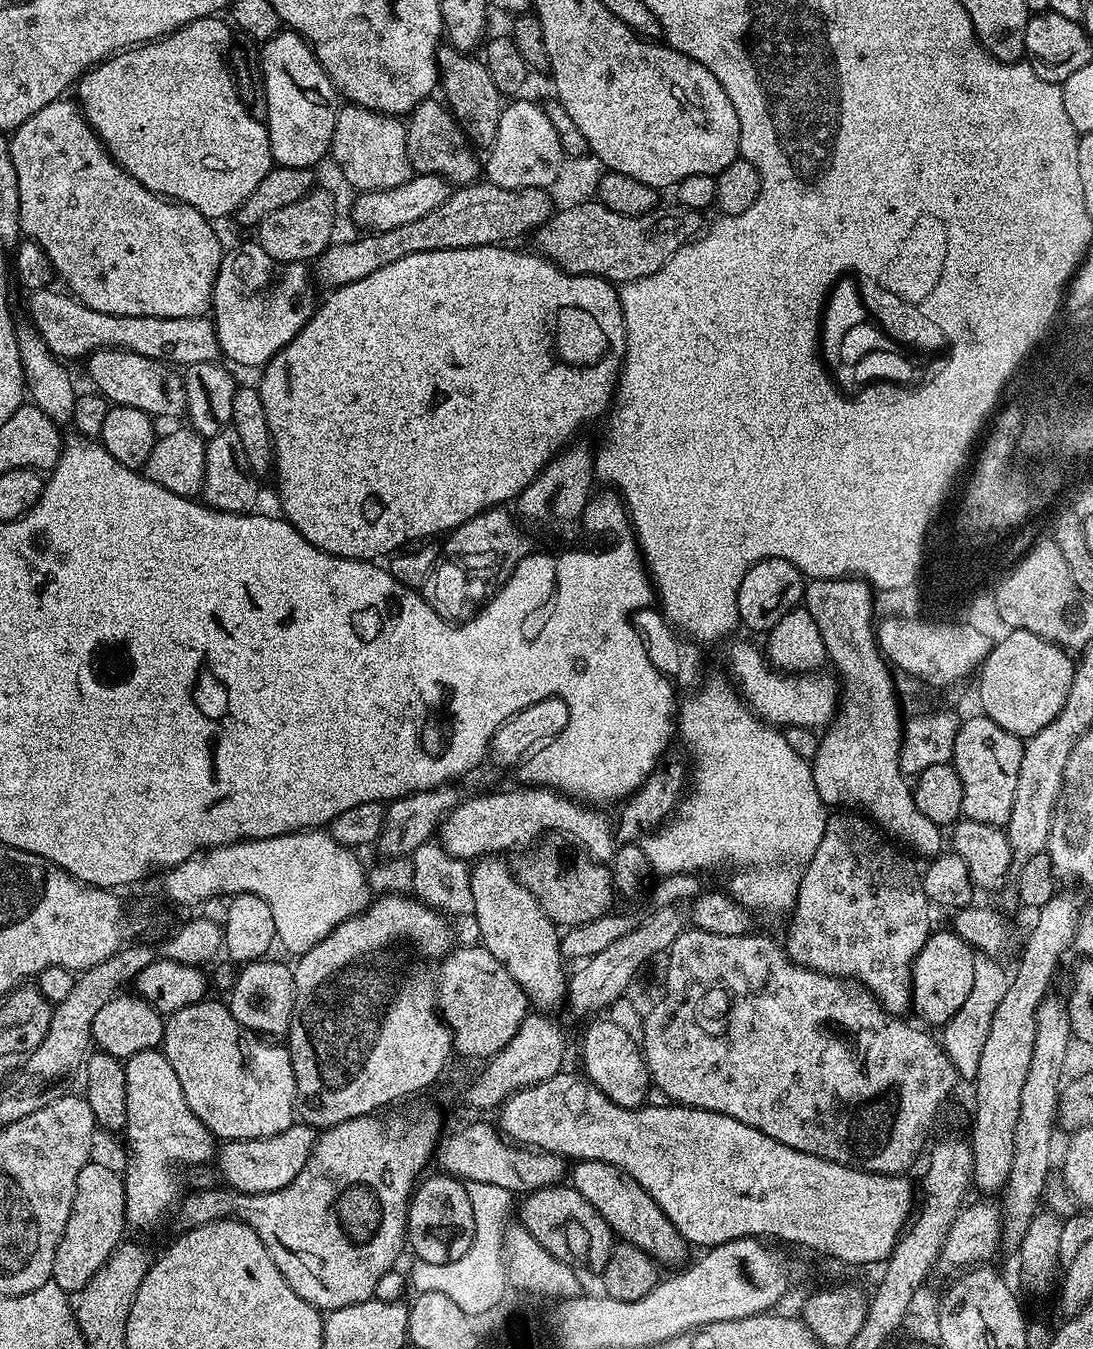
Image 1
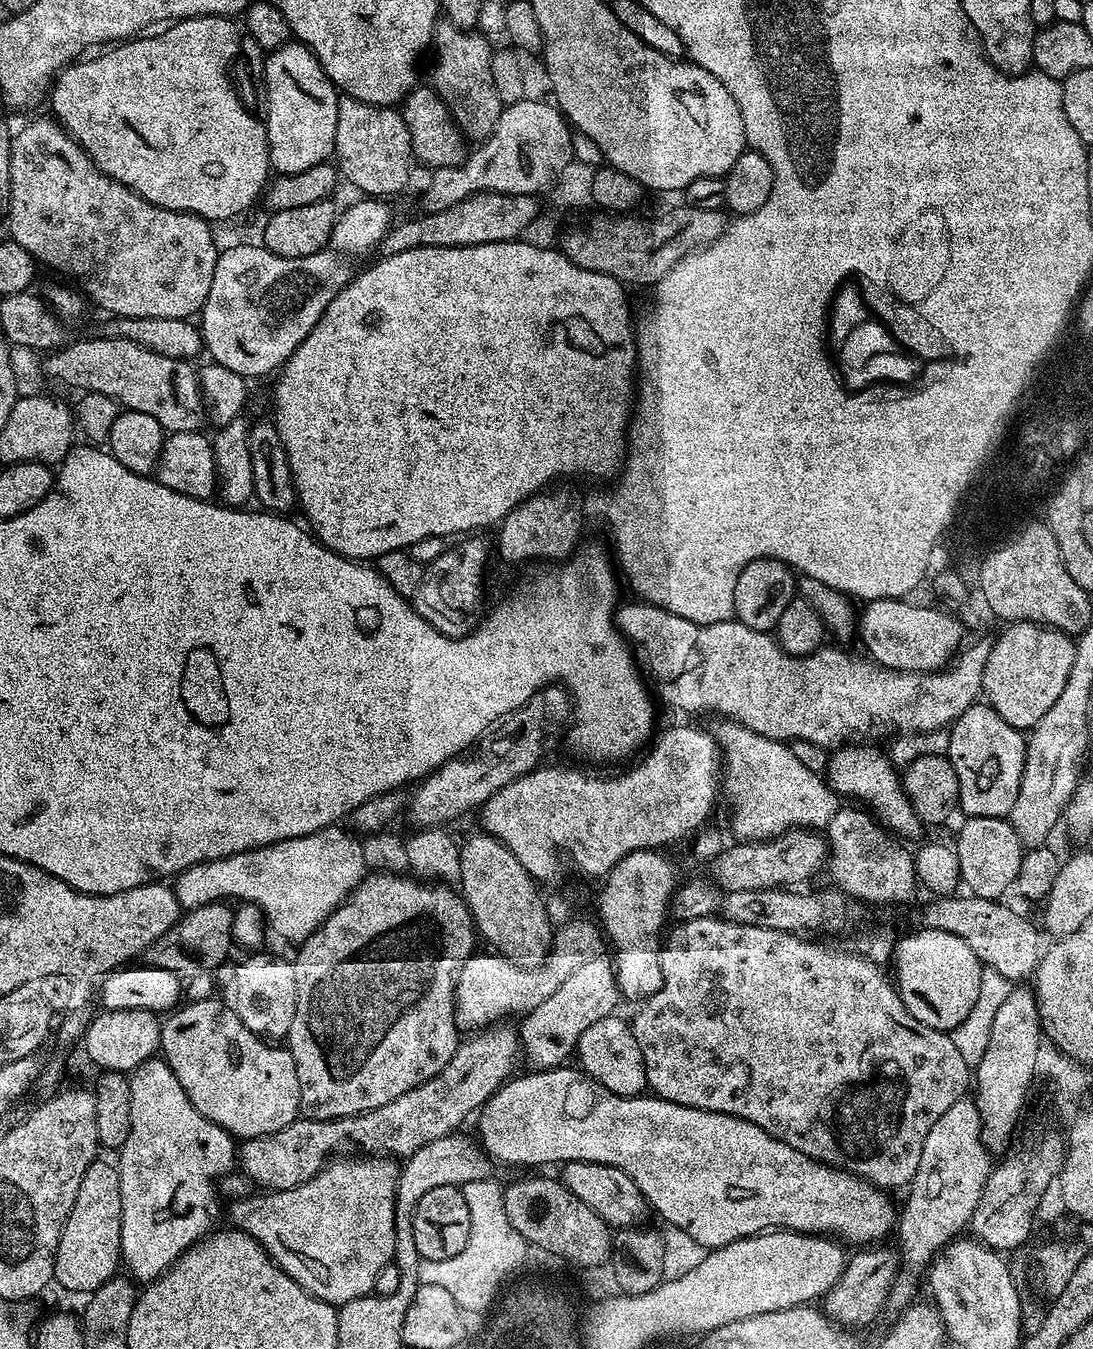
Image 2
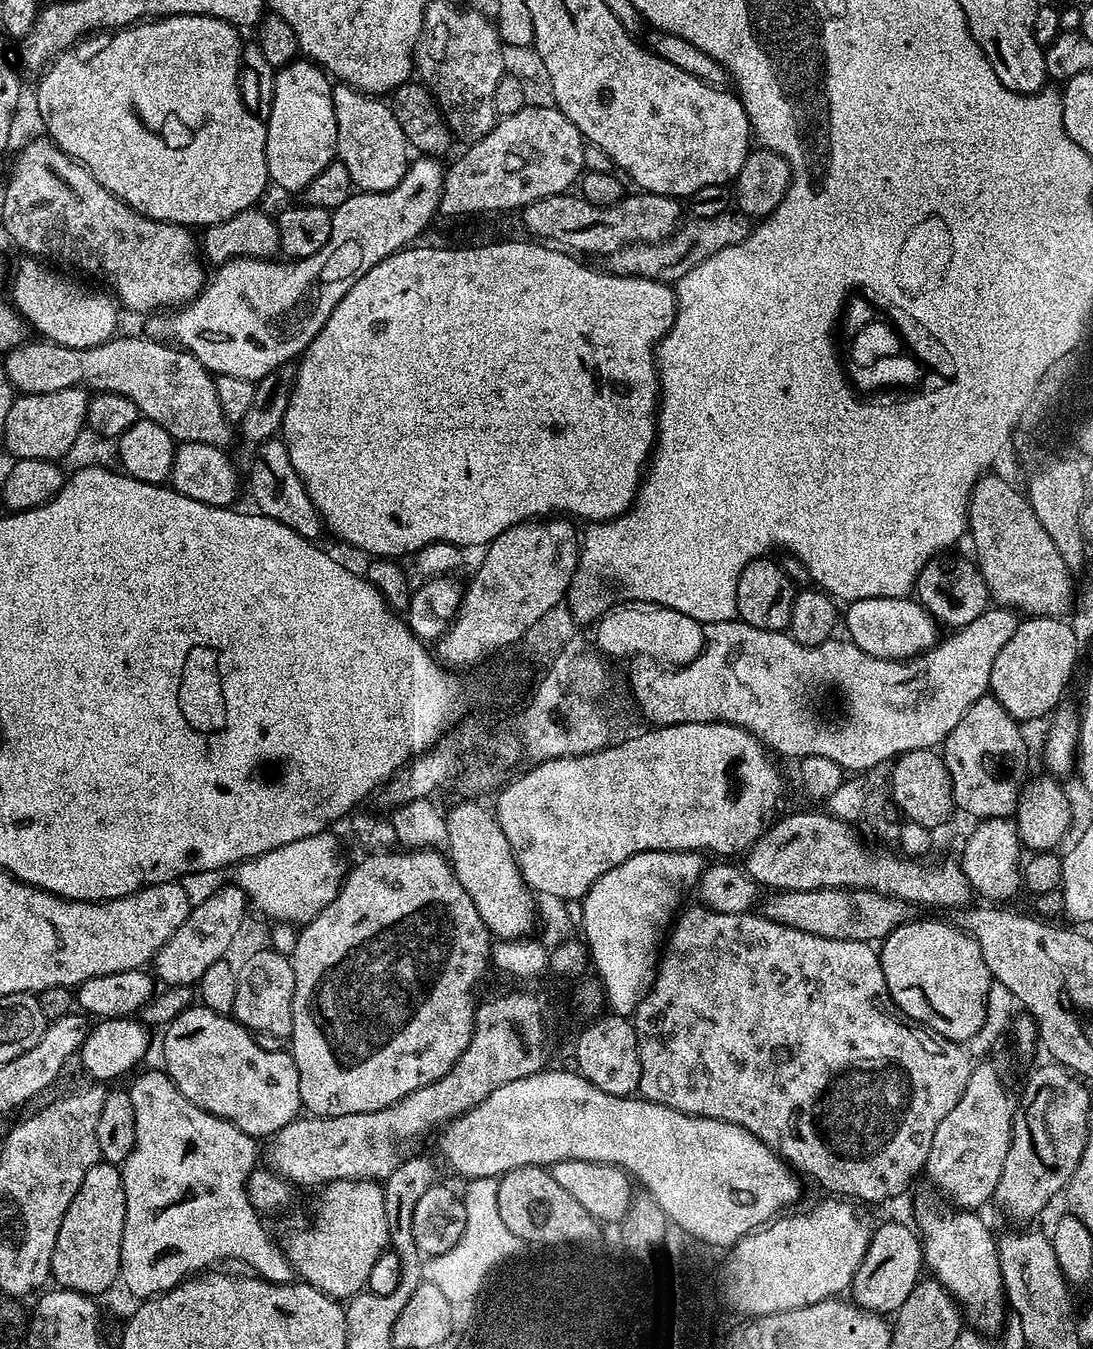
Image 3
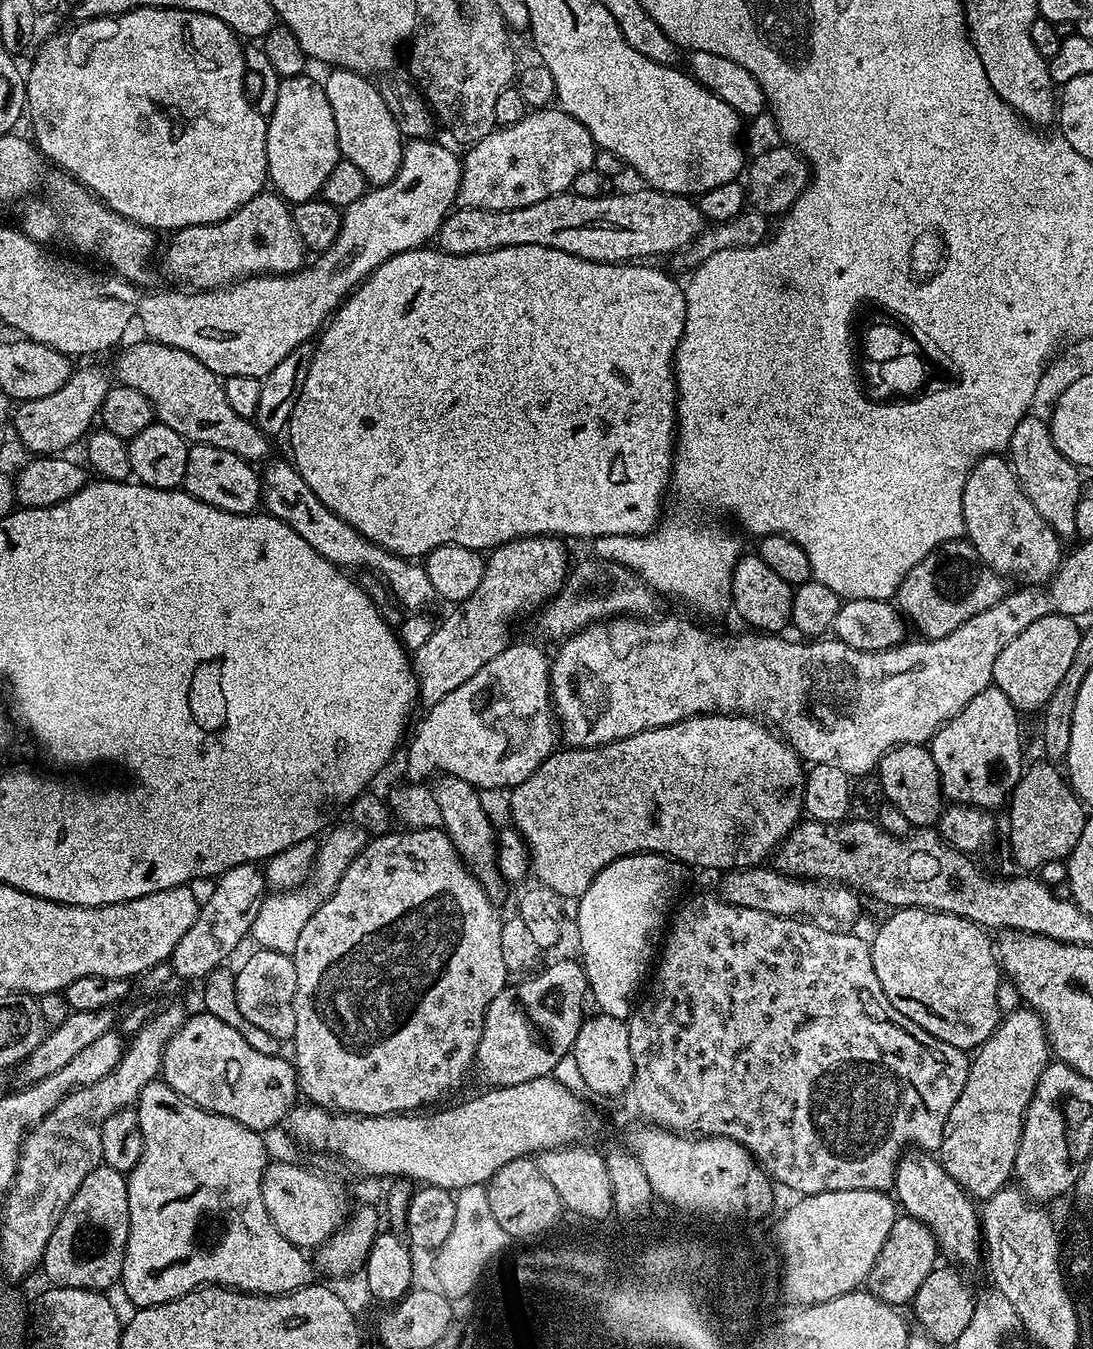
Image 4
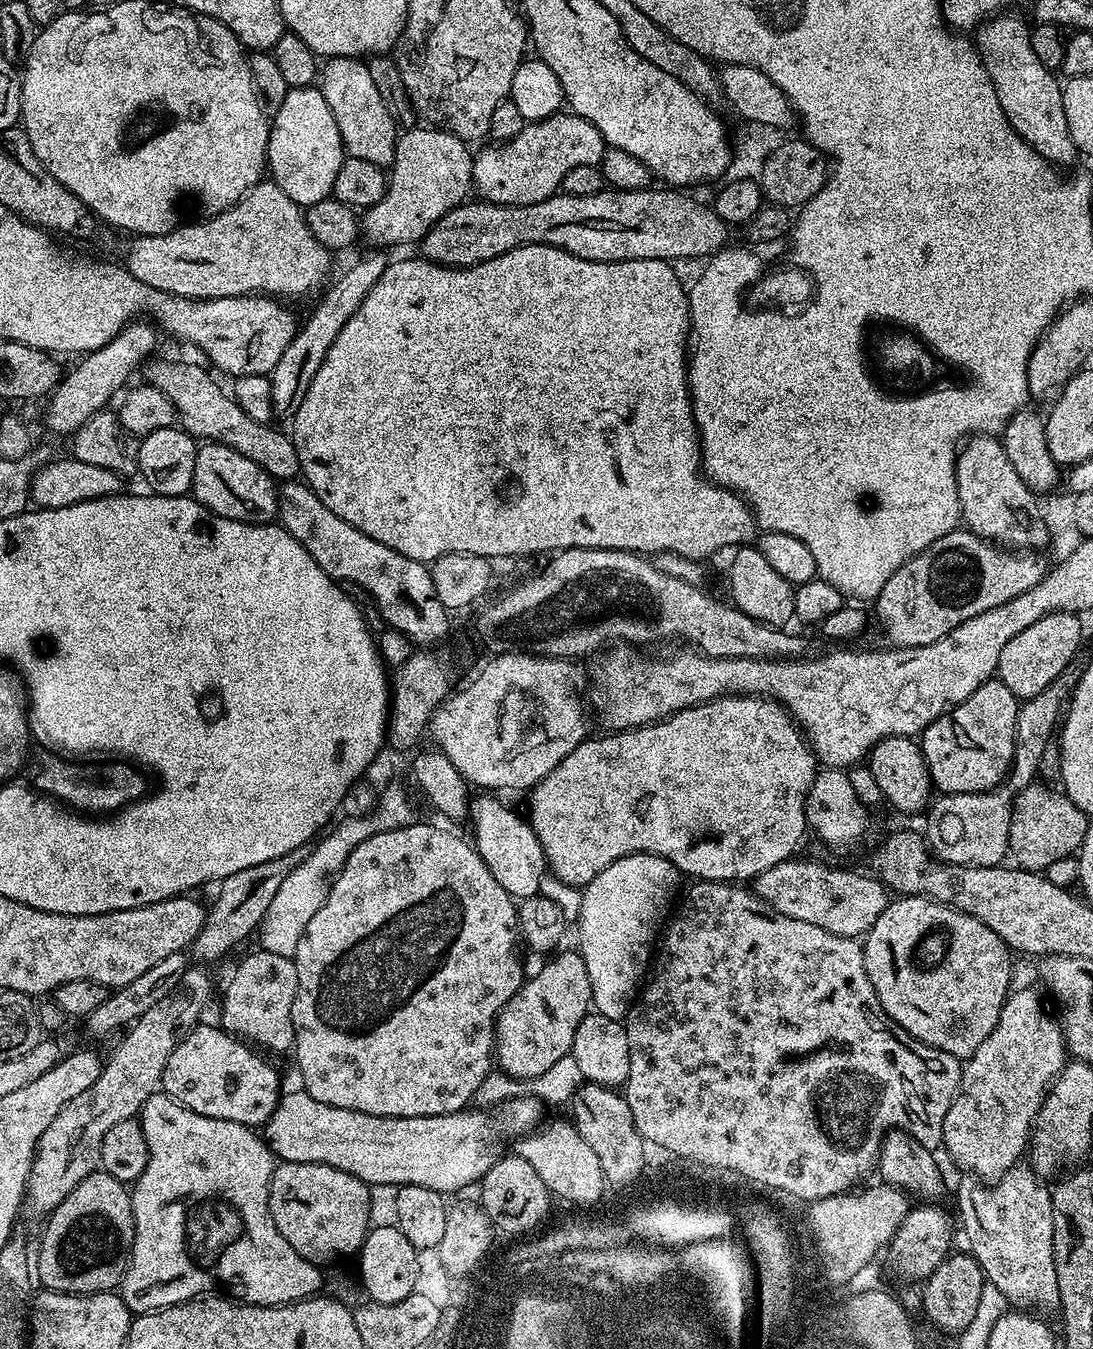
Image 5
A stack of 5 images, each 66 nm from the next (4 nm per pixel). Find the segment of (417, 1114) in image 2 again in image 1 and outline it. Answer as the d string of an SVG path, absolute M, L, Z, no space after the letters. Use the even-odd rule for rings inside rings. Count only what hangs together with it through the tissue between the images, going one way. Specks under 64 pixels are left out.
M294 1122L282 1134L270 1138L254 1138L253 1140L230 1140L219 1145L214 1156L214 1165L220 1172L221 1181L227 1187L245 1194L266 1194L274 1190L282 1190L282 1186L290 1186L298 1174L302 1174L302 1166L316 1145L318 1132L310 1124Z

